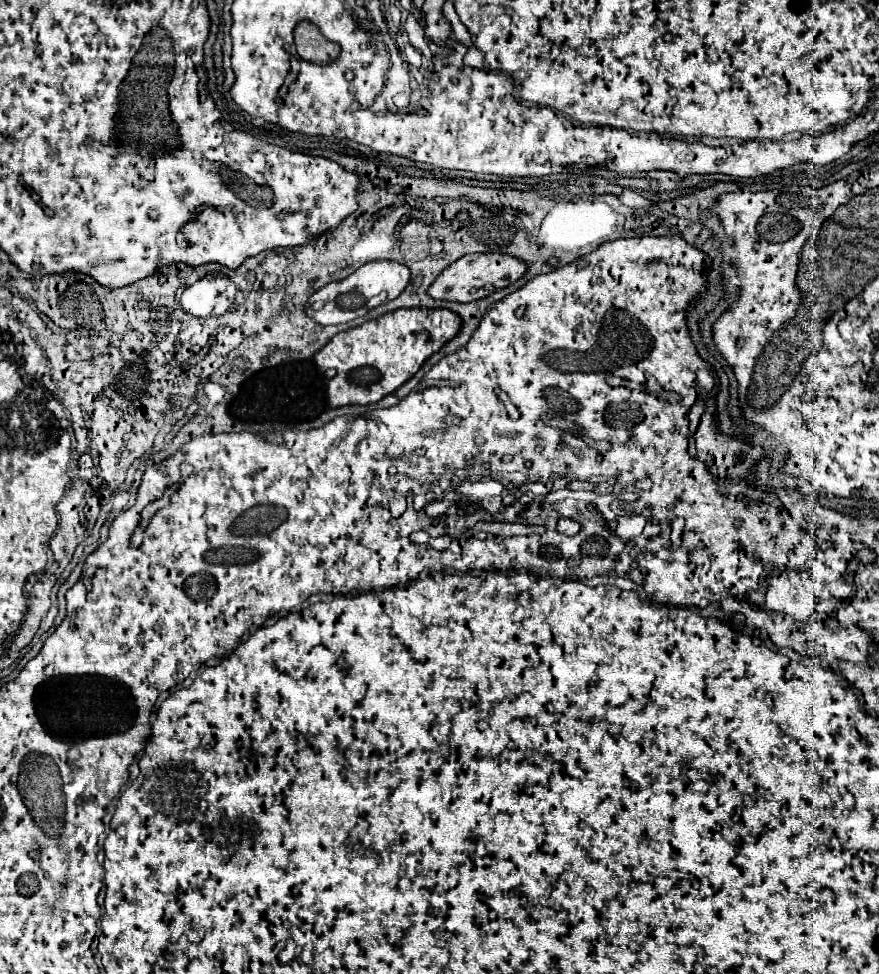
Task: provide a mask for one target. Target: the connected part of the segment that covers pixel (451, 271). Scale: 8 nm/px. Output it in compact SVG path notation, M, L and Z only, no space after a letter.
M465 254L463 258L449 264L429 286L429 296L433 300L449 302L473 302L485 298L501 288L507 288L525 272L525 264L507 254Z

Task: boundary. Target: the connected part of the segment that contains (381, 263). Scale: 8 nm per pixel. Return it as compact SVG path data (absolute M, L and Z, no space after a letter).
M377 260L377 262L369 262L365 266L361 266L359 270L355 270L351 276L339 280L339 282L331 282L327 286L323 286L321 290L313 292L309 296L309 302L305 306L305 314L315 320L317 324L341 324L341 322L349 322L355 320L359 316L367 314L367 300L387 292L387 302L397 298L405 286L409 284L409 268L405 268L403 264L397 262L389 262L389 260Z

